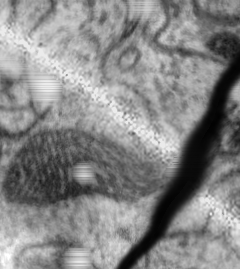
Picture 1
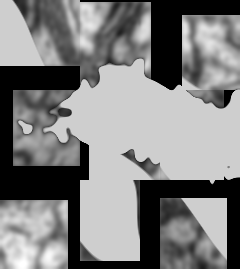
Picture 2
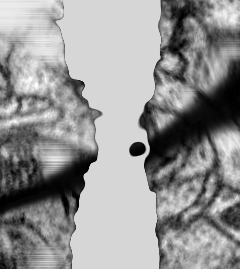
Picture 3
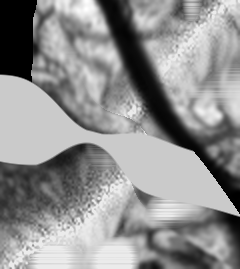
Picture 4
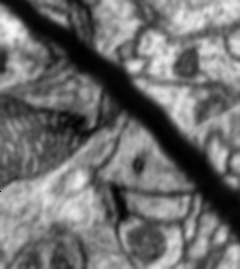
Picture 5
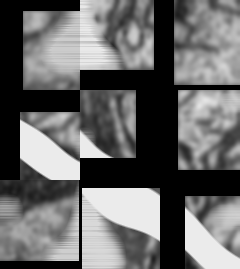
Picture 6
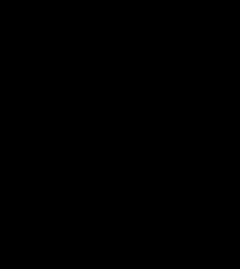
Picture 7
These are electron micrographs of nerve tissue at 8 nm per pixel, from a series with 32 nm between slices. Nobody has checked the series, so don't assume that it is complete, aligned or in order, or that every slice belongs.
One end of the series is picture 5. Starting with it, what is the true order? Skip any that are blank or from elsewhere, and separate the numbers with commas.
5, 2, 6, 3, 4, 1

